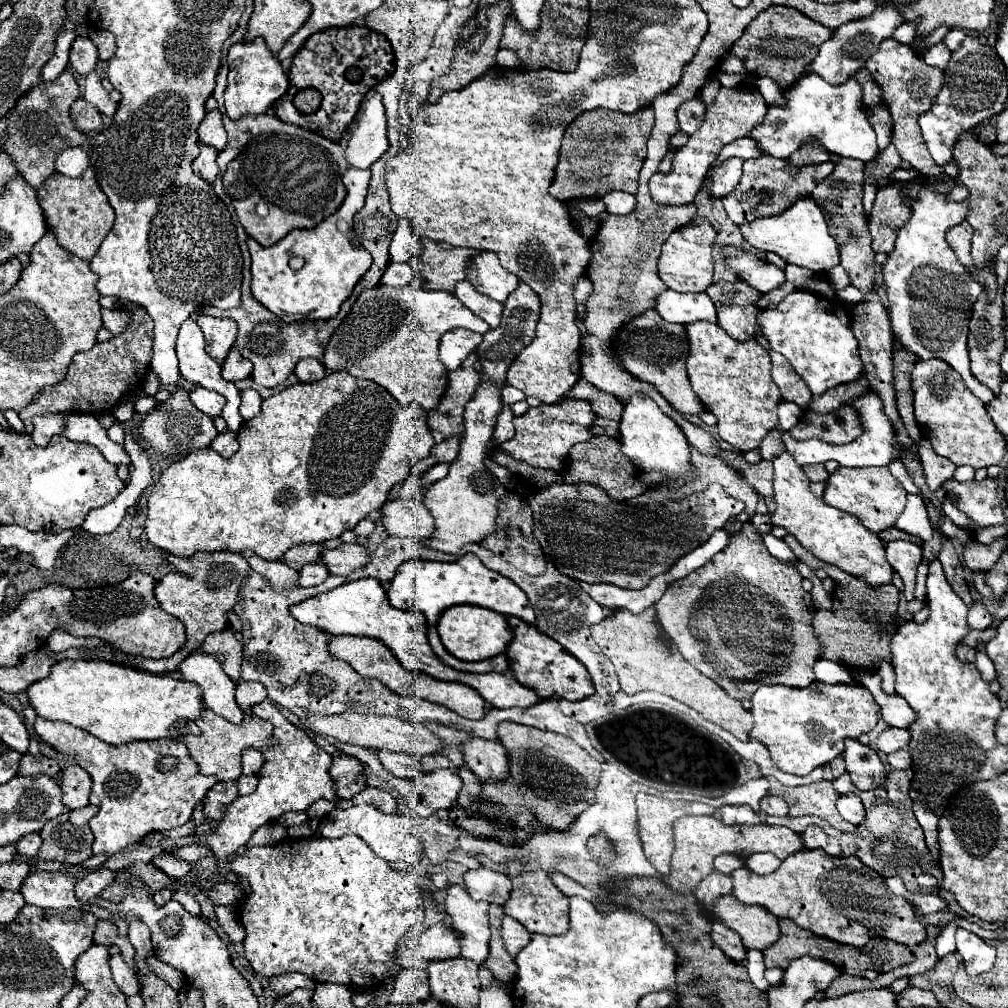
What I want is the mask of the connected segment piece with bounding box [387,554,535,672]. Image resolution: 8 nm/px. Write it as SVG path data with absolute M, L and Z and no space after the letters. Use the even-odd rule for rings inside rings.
M465 554L463 558L459 558L455 562L429 562L429 560L403 562L397 568L395 578L391 580L387 598L399 610L419 610L427 618L429 632L431 632L429 642L431 642L433 652L447 666L453 666L463 672L505 672L509 668L509 664L507 664L505 656L487 658L483 662L481 660L479 662L461 662L459 658L451 656L445 650L445 646L441 644L441 640L437 640L437 634L435 634L435 626L437 626L437 620L443 610L447 610L449 606L455 606L455 604L475 604L475 606L489 608L489 610L495 610L505 616L517 616L527 624L535 622L535 612L531 608L531 602L527 600L527 594L513 580L507 580L505 576L495 574L493 570L485 568L475 554Z

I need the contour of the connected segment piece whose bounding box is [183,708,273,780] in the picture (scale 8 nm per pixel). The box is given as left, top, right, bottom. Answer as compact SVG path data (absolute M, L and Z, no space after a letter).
M203 708L203 714L197 720L199 734L185 738L185 746L189 748L189 756L199 764L199 772L217 776L219 780L237 780L241 776L241 756L245 748L271 748L273 746L273 724L261 720L251 710L243 712L241 724L231 724L229 720L217 716L209 708Z

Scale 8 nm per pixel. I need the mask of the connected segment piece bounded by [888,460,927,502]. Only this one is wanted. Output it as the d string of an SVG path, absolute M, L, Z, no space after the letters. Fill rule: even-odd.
M894 460L888 467L895 479L903 486L903 488L905 488L908 493L920 495L924 502L927 501L917 486L915 486L913 480L911 480L910 476L907 474L905 467L900 460Z

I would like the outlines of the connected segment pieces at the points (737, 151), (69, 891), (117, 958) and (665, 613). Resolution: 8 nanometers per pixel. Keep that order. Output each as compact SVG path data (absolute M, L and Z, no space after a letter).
M749 136L747 138L741 138L741 140L735 140L731 144L727 144L723 150L721 150L721 156L719 160L715 160L713 166L717 166L721 160L725 158L731 158L731 156L737 156L741 160L747 160L747 158L759 158L759 156L765 156L761 152L761 148L755 144L755 140L751 140Z
M37 872L23 880L21 894L27 904L39 908L79 908L73 886L75 878L65 872Z
M115 954L111 956L109 960L109 966L111 966L111 972L113 972L113 980L117 984L117 988L125 994L125 996L131 996L131 994L137 994L139 992L139 984L137 984L137 978L135 974L131 972L131 968L123 962L121 954Z
M745 522L723 548L703 568L697 568L689 576L669 584L665 594L655 604L657 618L669 638L677 644L679 652L695 664L699 672L715 680L729 696L737 700L751 698L751 694L763 684L785 684L793 688L805 688L815 680L813 664L819 658L821 644L813 632L815 606L811 594L801 586L801 574L781 564L769 554L761 534L751 522Z

